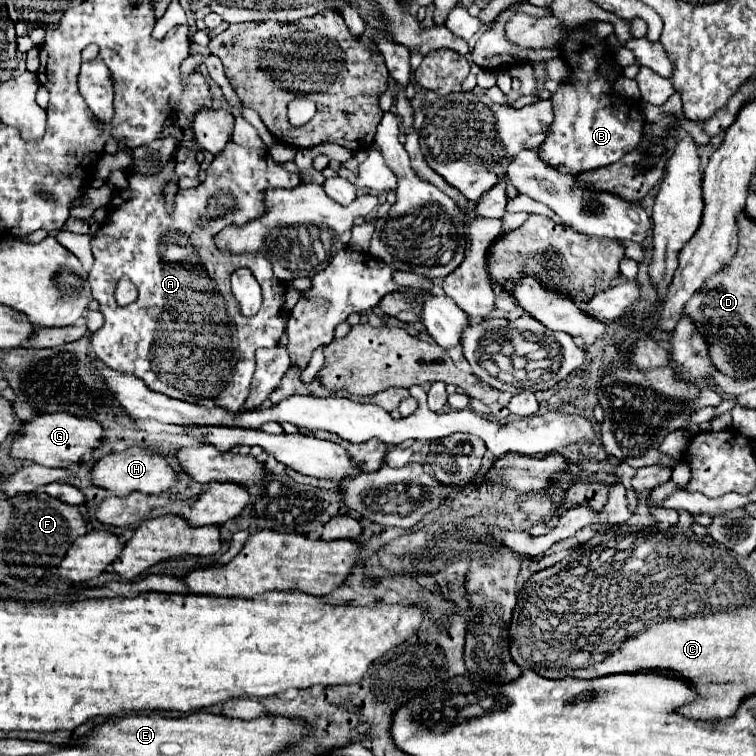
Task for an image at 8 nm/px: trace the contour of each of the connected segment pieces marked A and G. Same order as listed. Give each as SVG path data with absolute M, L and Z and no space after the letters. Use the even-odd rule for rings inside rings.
M232 139L226 143L226 149L214 155L210 163L210 175L198 187L178 189L174 197L174 207L168 211L164 189L174 175L176 161L170 159L160 173L140 175L128 173L128 187L116 189L112 201L108 203L108 219L92 239L92 255L94 265L90 271L90 287L94 299L100 303L100 311L104 315L104 325L96 333L92 333L92 351L98 359L102 359L118 373L134 373L146 381L146 387L166 393L172 399L196 403L202 407L224 407L228 411L238 411L248 393L250 381L254 373L254 351L260 347L278 345L284 333L284 293L286 285L278 281L272 273L272 265L262 255L230 255L222 253L214 247L212 235L222 227L242 221L250 221L264 213L264 191L274 187L298 187L300 179L296 173L288 173L282 169L268 153L268 149L242 147ZM218 193L230 193L236 201L234 209L230 209L224 217L212 217L202 223L202 215L206 213L206 201ZM238 267L248 267L258 279L264 295L262 309L254 317L242 317L236 299L230 291L230 275ZM122 277L128 277L136 289L138 299L128 307L118 307L114 299L114 289Z
M44 413L16 433L10 455L14 459L32 461L46 467L72 467L80 459L92 455L92 451L102 443L102 433L104 427L94 419L74 417L72 413Z

